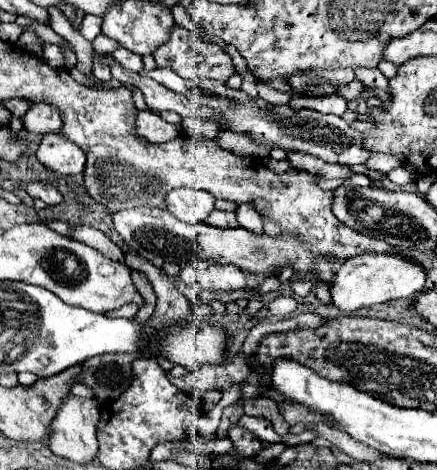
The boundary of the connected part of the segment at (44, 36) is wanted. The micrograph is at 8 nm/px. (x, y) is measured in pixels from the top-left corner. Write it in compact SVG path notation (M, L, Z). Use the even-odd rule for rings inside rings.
M34 22L32 26L30 26L38 36L40 36L40 40L44 40L46 44L60 44L60 46L68 46L70 50L74 50L72 48L72 44L66 40L66 38L62 38L60 34L56 34L50 26L46 26L46 24L38 24L38 22Z

